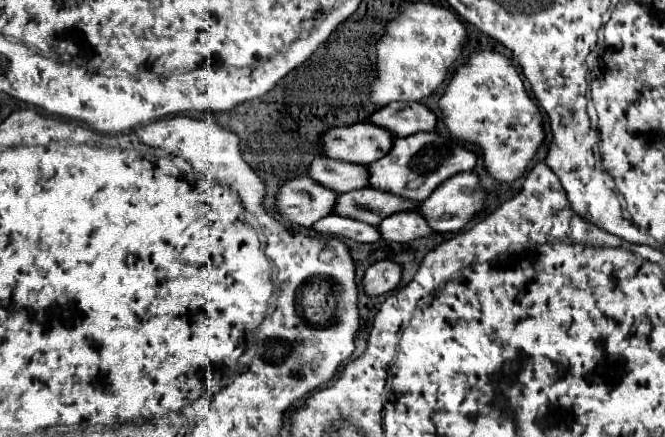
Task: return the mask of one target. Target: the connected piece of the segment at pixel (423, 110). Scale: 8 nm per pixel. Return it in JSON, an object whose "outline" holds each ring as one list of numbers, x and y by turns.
{"outline":[[391,103,375,111,369,123,389,129,395,137,409,137,419,131,435,131,437,115,423,103]]}

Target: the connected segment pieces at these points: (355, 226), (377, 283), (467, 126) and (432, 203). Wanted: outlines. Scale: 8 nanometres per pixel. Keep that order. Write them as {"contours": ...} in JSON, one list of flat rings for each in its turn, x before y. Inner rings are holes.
{"contours":[[[327,215,323,219,319,219,313,225,315,231,319,233,329,233,335,237,347,237,359,243,375,243,381,241,381,233,375,225,363,223,363,221,355,221,351,217,339,217,339,215]],[[383,259,367,269,363,277,363,287,367,295,383,295,393,291,399,285,401,275,403,275,403,269,399,263]],[[495,51,471,53,469,59,457,67,439,107,451,137,463,143,475,143,483,153,485,169,499,181,519,179,545,137,541,111,525,93,515,65,509,57]],[[459,173,451,179,447,179,443,185,439,185,431,197,427,201,419,203,419,213,427,219,427,223,435,229,435,231,461,231,475,215,479,215,483,211,487,193,479,183,479,177,475,173]]]}

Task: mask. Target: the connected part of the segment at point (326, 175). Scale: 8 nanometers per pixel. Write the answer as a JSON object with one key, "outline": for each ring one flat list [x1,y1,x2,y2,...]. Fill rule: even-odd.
{"outline":[[317,157,309,165,309,175,317,183,337,193,347,193,353,189,367,187,367,167,365,165,335,161,329,157]]}

